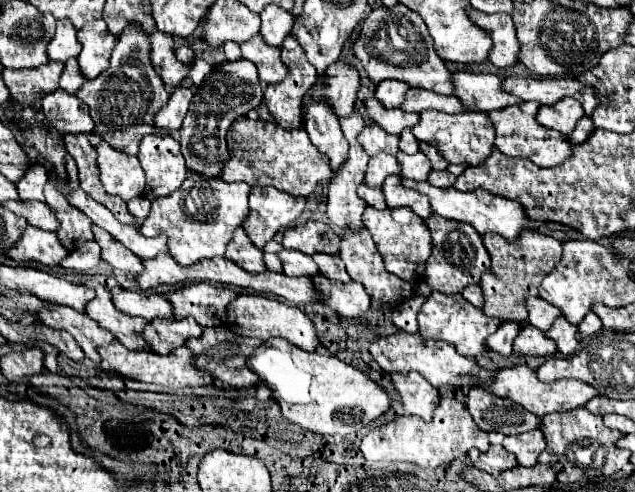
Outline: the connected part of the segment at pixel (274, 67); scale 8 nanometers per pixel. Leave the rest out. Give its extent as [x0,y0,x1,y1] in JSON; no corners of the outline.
[241,34,287,84]

